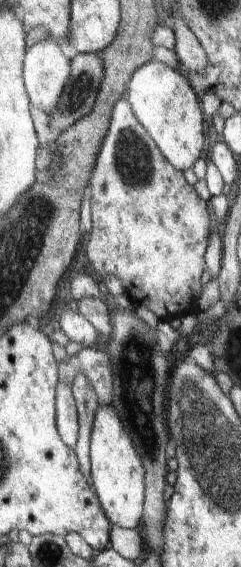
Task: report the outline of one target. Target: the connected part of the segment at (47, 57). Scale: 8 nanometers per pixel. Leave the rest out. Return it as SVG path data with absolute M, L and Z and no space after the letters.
M53 39L36 42L34 46L27 48L23 60L23 81L30 104L50 116L56 110L56 106L60 104L62 90L64 90L71 72L70 59L64 55L60 44Z

